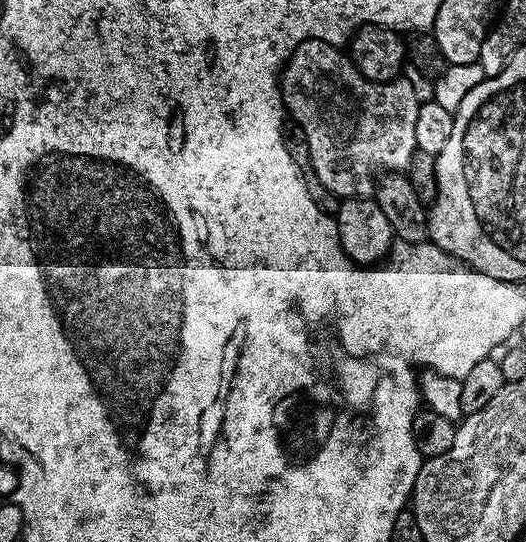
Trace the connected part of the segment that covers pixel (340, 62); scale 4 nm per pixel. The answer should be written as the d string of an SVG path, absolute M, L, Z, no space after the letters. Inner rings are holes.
M308 39L303 41L293 50L293 56L285 62L284 68L279 76L281 84L281 101L288 118L298 123L306 134L306 144L310 146L310 165L318 175L319 181L323 183L333 194L337 194L341 199L359 199L369 197L374 194L375 180L379 173L405 173L409 166L413 164L413 155L418 151L415 141L415 121L419 118L421 103L417 99L417 91L409 83L394 81L391 83L372 83L370 79L364 79L353 66L352 58L344 50L333 47L329 43L324 43L321 39Z

